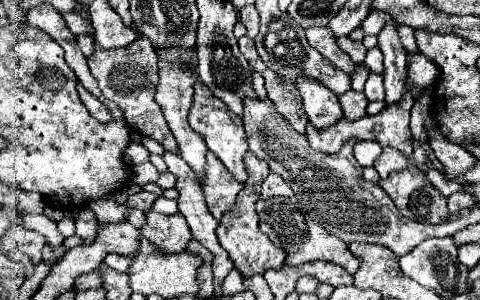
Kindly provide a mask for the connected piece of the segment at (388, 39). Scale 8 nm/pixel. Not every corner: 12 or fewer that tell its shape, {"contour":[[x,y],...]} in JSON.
{"contour":[[395,24],[379,34],[387,104],[407,92],[407,50]]}

